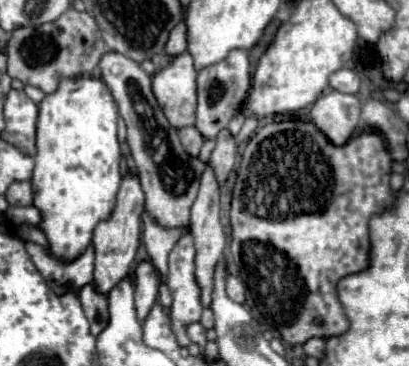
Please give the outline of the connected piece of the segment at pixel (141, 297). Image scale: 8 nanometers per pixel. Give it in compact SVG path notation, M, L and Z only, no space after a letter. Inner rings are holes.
M139 263L133 279L135 279L135 311L137 311L137 319L143 323L157 301L159 279L151 263Z

